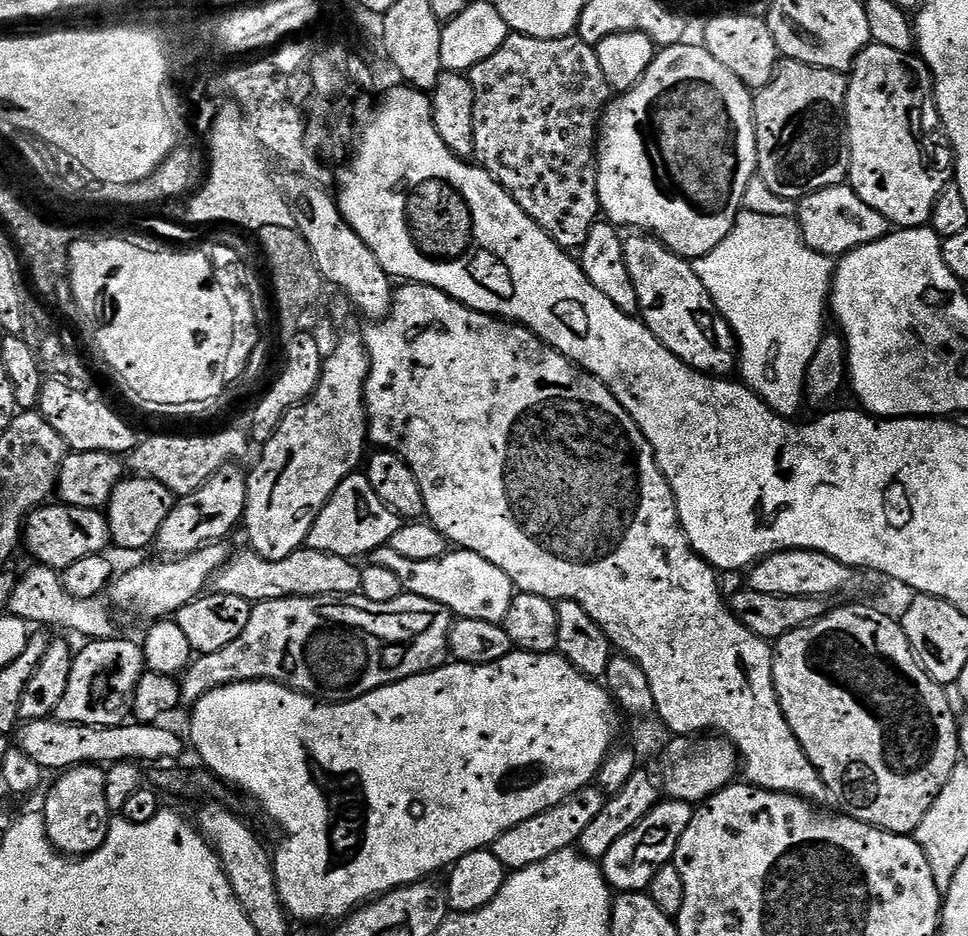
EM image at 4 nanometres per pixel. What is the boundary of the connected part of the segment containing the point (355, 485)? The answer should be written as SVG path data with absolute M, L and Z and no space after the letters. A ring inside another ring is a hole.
M353 474L341 482L330 502L322 506L322 514L318 514L306 544L314 550L339 556L367 557L374 549L385 547L391 542L394 534L398 534L401 523L400 515L390 510L390 506L386 506L378 494L374 494L374 486L370 486L367 475Z

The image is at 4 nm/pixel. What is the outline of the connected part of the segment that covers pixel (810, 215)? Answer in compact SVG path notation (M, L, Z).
M845 182L829 188L818 190L804 197L798 204L798 235L810 246L812 252L821 252L829 258L839 258L852 252L858 246L866 246L870 242L878 242L888 235L888 220L874 206L866 206L862 198Z

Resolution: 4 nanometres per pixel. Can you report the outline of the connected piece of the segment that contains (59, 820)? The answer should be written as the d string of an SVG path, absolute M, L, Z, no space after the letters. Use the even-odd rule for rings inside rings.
M81 764L79 768L70 768L59 773L56 785L48 792L44 800L42 811L46 822L46 834L48 841L55 846L56 851L69 857L79 858L89 856L94 850L102 846L108 837L108 825L110 813L106 806L106 778L105 769L94 764Z

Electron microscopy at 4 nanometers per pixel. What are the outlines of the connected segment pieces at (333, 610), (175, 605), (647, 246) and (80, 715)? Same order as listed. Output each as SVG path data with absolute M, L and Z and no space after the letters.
M363 594L354 596L291 596L281 600L262 602L253 607L250 614L250 622L230 646L222 646L222 650L214 650L214 654L205 656L197 655L192 663L188 665L183 673L180 685L180 698L185 705L191 706L199 702L210 690L221 688L234 682L246 682L247 680L276 680L279 684L285 684L296 692L305 692L307 696L315 696L324 702L343 702L346 700L357 700L360 696L370 694L387 684L396 684L411 676L421 676L423 672L431 672L434 668L443 668L449 663L450 653L448 650L448 639L452 633L454 617L452 611L438 602L430 602L430 598L418 598L417 596L402 595L394 598L394 602L370 602Z
M224 542L208 544L188 556L164 558L161 564L140 564L121 576L119 573L110 585L111 603L117 609L129 608L140 616L149 616L147 619L152 622L171 617L209 587L212 575L228 560L230 548L226 545Z
M632 234L624 240L624 257L634 288L638 290L640 302L639 315L644 325L684 364L690 365L696 372L706 372L717 378L727 377L738 368L738 341L728 325L725 316L716 309L716 301L710 298L706 286L702 286L700 275L685 257L671 252L651 234Z
M93 640L75 653L70 666L66 695L58 702L55 719L67 724L113 728L125 723L134 708L136 688L146 671L144 649L132 640Z

